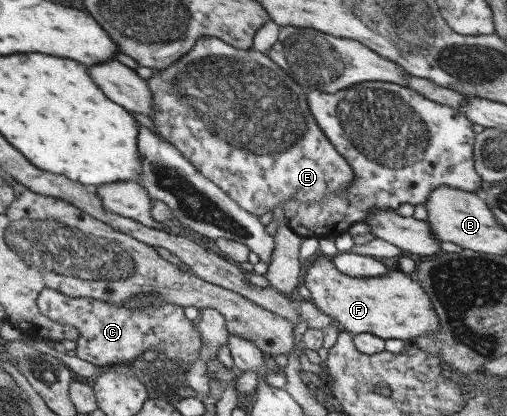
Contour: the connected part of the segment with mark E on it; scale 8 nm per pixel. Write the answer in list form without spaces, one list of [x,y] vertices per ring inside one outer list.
[[[203,35],[198,41],[194,42],[192,49],[185,53],[175,63],[168,65],[166,69],[152,69],[153,75],[145,80],[151,93],[152,113],[150,119],[153,122],[162,139],[169,142],[175,149],[186,157],[195,169],[199,170],[206,179],[209,179],[214,185],[217,185],[227,194],[231,200],[237,202],[243,210],[259,217],[265,212],[272,212],[273,207],[280,205],[283,209],[283,202],[289,198],[289,201],[297,202],[319,202],[321,198],[327,194],[344,193],[344,189],[348,187],[348,183],[352,181],[351,167],[347,165],[347,161],[335,151],[335,147],[327,141],[327,137],[321,133],[321,129],[317,127],[313,117],[308,111],[306,105],[306,95],[303,89],[295,82],[295,78],[291,73],[282,71],[275,63],[272,63],[265,55],[249,50],[234,49],[226,45],[217,37]]]

